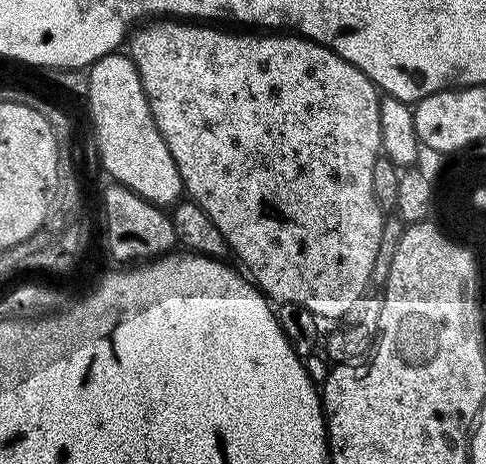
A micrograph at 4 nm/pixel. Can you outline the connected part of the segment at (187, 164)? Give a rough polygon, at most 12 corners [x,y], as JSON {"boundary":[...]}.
{"boundary":[[130,33],[183,191],[264,296],[368,291],[380,91],[326,44]]}

